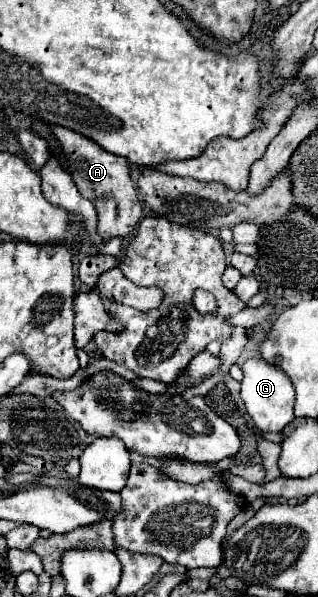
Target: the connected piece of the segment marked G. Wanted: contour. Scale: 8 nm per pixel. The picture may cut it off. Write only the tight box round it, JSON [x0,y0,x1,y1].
[242,357,294,433]

